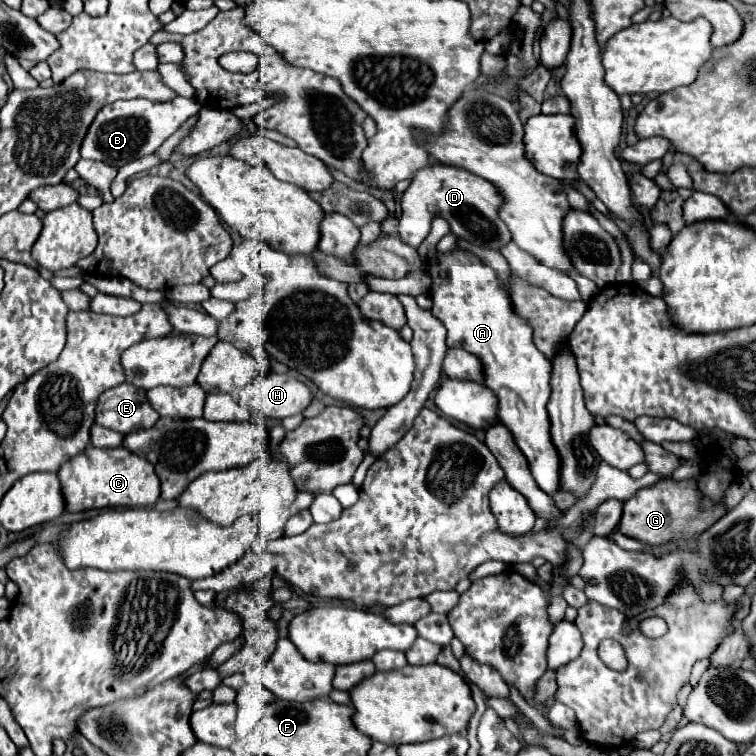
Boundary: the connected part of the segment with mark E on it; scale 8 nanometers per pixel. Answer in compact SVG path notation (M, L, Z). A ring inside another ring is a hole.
M126 382L104 392L96 404L96 424L122 434L152 428L158 418L146 392Z

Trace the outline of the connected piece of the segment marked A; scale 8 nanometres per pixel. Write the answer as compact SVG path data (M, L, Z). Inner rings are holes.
M452 250L438 254L436 264L430 266L426 274L432 278L432 314L446 326L448 346L464 348L480 358L484 366L484 386L498 398L498 418L508 426L526 456L538 488L546 494L558 492L560 458L550 440L550 418L546 412L550 398L550 362L534 346L530 324L516 314L496 270L480 262L472 252ZM478 278L482 278L482 284L476 284Z

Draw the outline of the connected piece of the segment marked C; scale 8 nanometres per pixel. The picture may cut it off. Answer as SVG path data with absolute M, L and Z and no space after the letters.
M91 438L84 454L78 454L72 460L68 460L66 464L62 464L60 470L58 470L58 476L60 476L60 482L62 482L62 492L64 492L64 498L66 498L66 510L68 512L86 512L86 510L92 510L92 508L116 508L116 506L122 506L122 508L124 506L154 506L154 502L160 498L160 478L158 478L154 466L146 458L142 458L138 454L132 454L124 446L118 446L118 448L98 448L92 444Z

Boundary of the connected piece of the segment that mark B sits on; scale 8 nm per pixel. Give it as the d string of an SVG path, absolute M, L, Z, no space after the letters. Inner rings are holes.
M176 96L168 102L152 102L146 98L132 98L132 100L116 100L112 104L106 104L90 124L82 146L80 156L86 160L98 160L104 164L110 164L114 168L120 168L128 164L130 160L142 158L152 154L168 136L172 136L190 116L196 116L196 112L202 106L194 98L182 98Z

